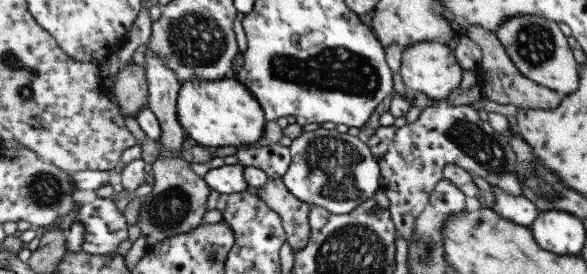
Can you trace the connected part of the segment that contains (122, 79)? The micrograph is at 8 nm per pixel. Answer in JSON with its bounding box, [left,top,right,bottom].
[111,61,148,117]

